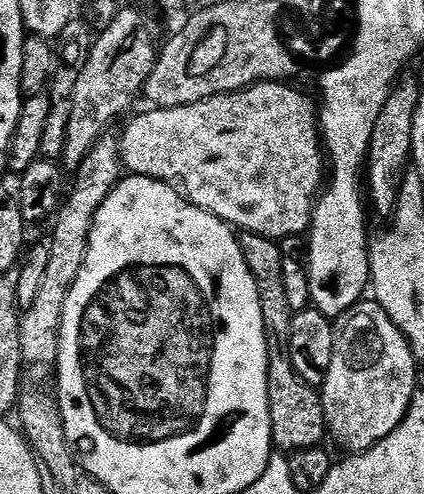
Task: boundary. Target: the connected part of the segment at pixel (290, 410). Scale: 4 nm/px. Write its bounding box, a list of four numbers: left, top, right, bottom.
[268,354,327,453]

